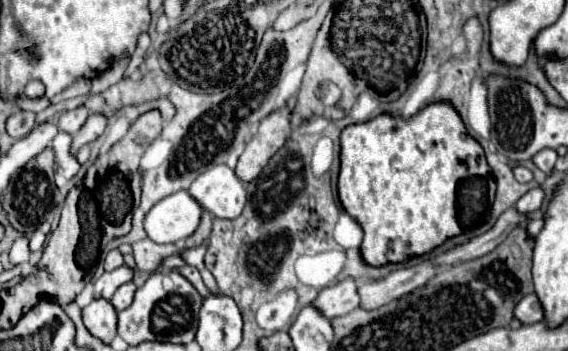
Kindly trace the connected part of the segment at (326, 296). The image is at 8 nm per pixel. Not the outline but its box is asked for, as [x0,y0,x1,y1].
[313,278,361,318]

